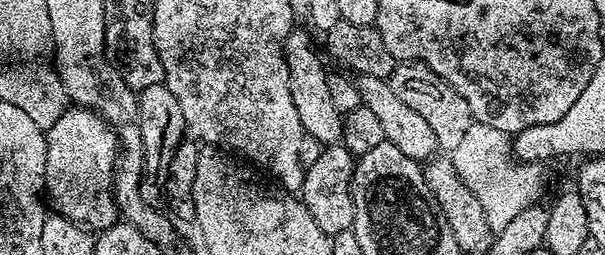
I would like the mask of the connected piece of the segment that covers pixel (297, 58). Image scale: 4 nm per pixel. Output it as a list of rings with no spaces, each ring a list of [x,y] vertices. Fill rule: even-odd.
[[[293,28],[284,44],[284,58],[290,75],[290,95],[294,95],[294,107],[305,134],[320,141],[321,146],[335,145],[344,136],[342,112],[335,106],[327,82],[329,70],[324,70],[324,61],[312,46],[313,34],[307,28]],[[312,36],[312,37],[311,37]]]

